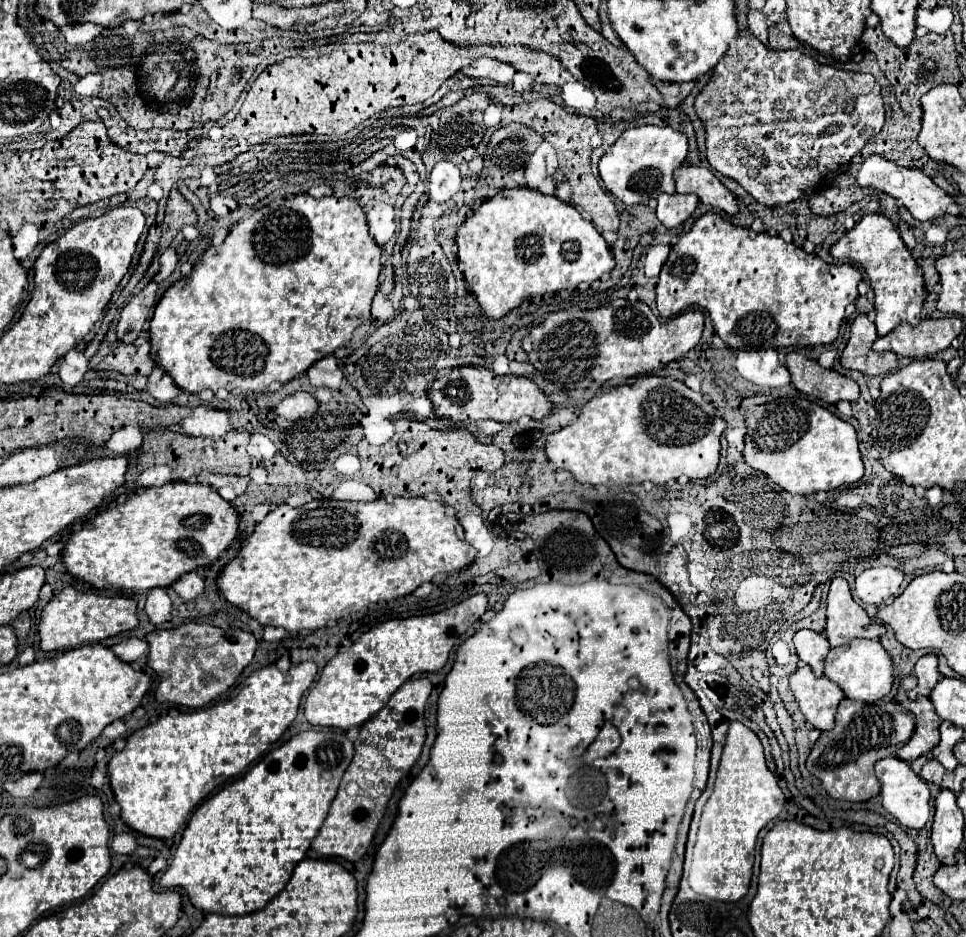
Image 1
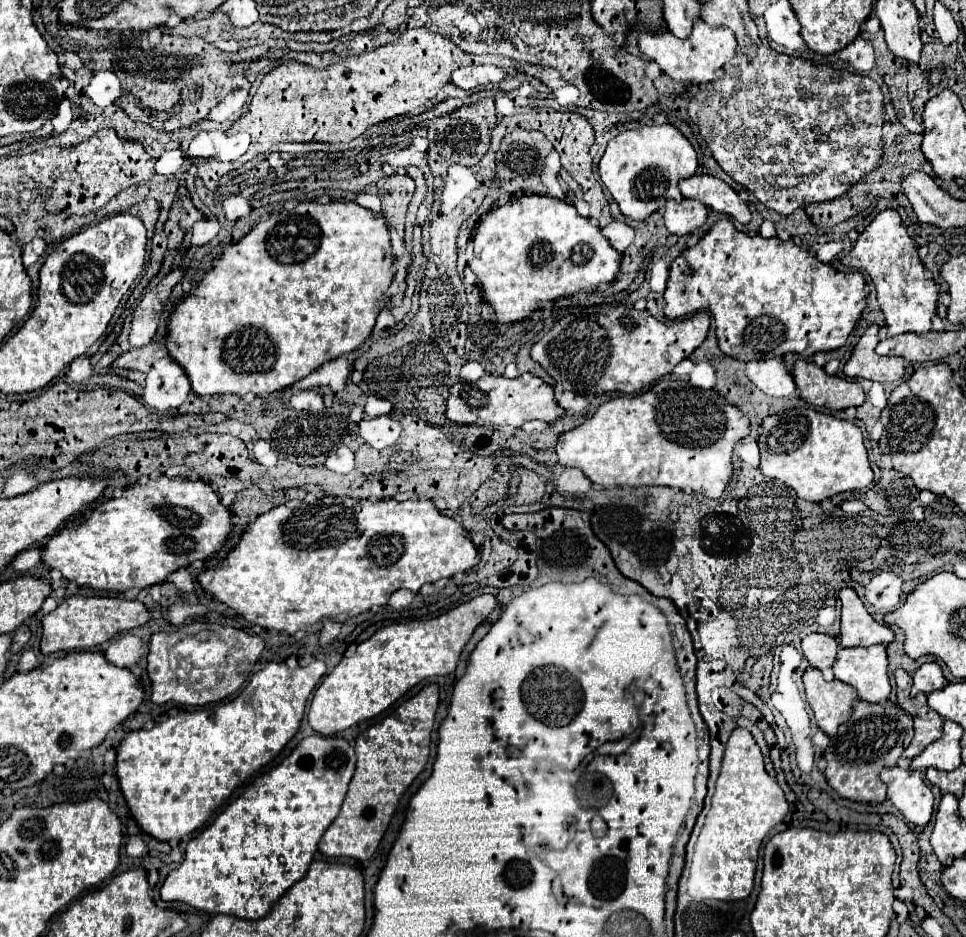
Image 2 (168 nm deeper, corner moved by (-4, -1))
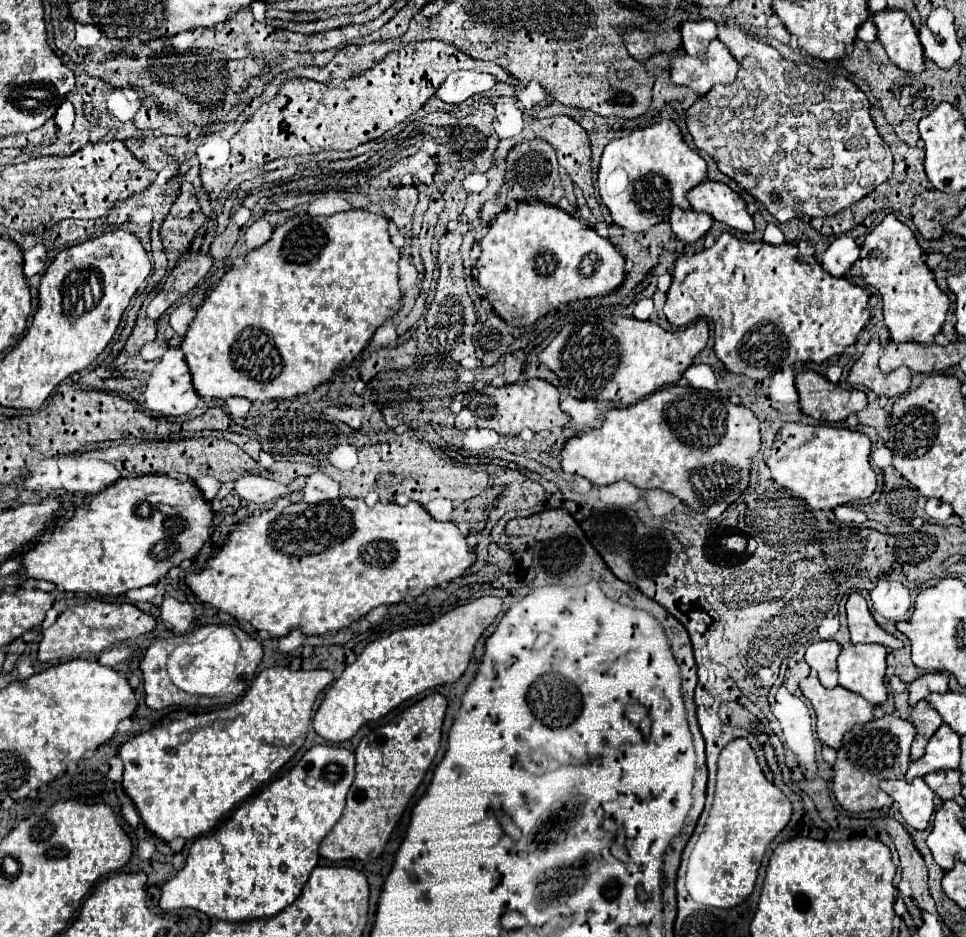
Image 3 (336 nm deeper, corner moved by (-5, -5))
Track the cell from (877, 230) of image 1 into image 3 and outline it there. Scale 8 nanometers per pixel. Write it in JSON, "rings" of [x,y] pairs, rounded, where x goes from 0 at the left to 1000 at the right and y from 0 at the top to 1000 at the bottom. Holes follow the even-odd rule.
{"rings":[[[919,228],[894,256],[890,275],[880,286],[880,295],[892,297],[899,305],[905,305],[915,322],[915,344],[925,365],[952,365],[963,367],[973,354],[983,318],[975,312],[961,284],[954,280],[954,265],[950,263],[946,248],[932,237],[925,228]]]}

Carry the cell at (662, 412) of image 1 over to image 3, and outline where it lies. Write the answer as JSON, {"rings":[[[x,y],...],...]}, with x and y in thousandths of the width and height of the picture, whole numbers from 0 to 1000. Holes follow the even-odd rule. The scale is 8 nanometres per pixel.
{"rings":[[[689,412],[689,414],[683,414],[681,418],[669,423],[667,427],[663,427],[660,431],[654,431],[654,433],[648,433],[648,435],[631,435],[629,442],[627,442],[627,448],[621,457],[615,457],[611,461],[605,461],[600,465],[594,465],[590,467],[586,474],[584,474],[584,480],[582,480],[582,502],[588,504],[588,506],[600,506],[605,508],[607,512],[611,512],[615,519],[627,519],[627,517],[636,517],[636,514],[642,514],[642,512],[648,512],[665,523],[671,523],[671,521],[683,521],[687,525],[694,525],[698,529],[702,529],[710,540],[723,544],[723,546],[729,546],[733,544],[733,551],[735,553],[743,553],[754,538],[758,538],[766,527],[768,523],[774,519],[774,506],[776,506],[776,491],[778,487],[785,482],[787,478],[787,455],[785,455],[785,448],[783,444],[770,435],[770,433],[762,433],[758,431],[756,427],[747,425],[743,418],[733,418],[733,416],[720,416],[716,412]]]}

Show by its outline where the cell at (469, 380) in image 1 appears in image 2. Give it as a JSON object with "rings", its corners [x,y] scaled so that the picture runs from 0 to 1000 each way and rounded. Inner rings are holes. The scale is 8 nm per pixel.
{"rings":[[[539,399],[533,406],[521,401],[500,401],[494,408],[473,408],[467,414],[463,427],[463,446],[471,453],[496,453],[496,455],[531,455],[539,457],[546,448],[572,450],[585,442],[585,438],[572,427],[572,414],[552,399]]]}

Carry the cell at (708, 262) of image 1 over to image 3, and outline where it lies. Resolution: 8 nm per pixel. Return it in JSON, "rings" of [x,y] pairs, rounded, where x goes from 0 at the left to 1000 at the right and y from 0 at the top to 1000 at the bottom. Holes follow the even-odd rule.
{"rings":[[[749,248],[737,265],[731,265],[723,271],[716,273],[704,273],[698,282],[698,292],[696,292],[696,305],[689,314],[689,324],[687,324],[687,337],[692,339],[694,346],[698,348],[710,348],[712,342],[720,342],[720,339],[735,339],[739,342],[739,350],[741,350],[741,380],[749,386],[749,391],[760,397],[760,399],[772,399],[781,406],[791,406],[797,399],[801,399],[801,395],[807,395],[810,391],[818,391],[822,386],[845,386],[851,388],[855,386],[859,380],[863,378],[872,378],[876,374],[876,369],[884,367],[890,352],[896,348],[899,339],[901,339],[901,329],[899,329],[899,314],[890,307],[880,303],[876,297],[863,297],[859,292],[855,292],[855,288],[851,288],[851,284],[845,280],[843,273],[828,273],[826,267],[818,260],[807,260],[807,263],[799,263],[799,260],[791,260],[791,258],[772,258],[772,256],[764,256],[762,252],[758,252],[756,248]]]}

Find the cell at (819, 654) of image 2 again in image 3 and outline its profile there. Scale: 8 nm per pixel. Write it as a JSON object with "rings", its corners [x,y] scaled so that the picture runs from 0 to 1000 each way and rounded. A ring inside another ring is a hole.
{"rings":[[[861,683],[843,685],[834,694],[834,707],[847,719],[853,734],[867,732],[867,715],[865,715],[867,698],[870,698],[870,687]]]}

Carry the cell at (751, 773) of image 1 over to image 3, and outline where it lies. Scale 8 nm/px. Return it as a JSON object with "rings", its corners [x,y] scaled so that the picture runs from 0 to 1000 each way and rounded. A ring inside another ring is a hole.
{"rings":[[[772,788],[752,794],[743,809],[741,832],[735,871],[712,918],[710,950],[723,965],[760,969],[778,954],[789,914],[799,894],[816,879],[820,860],[812,845],[793,832]]]}

